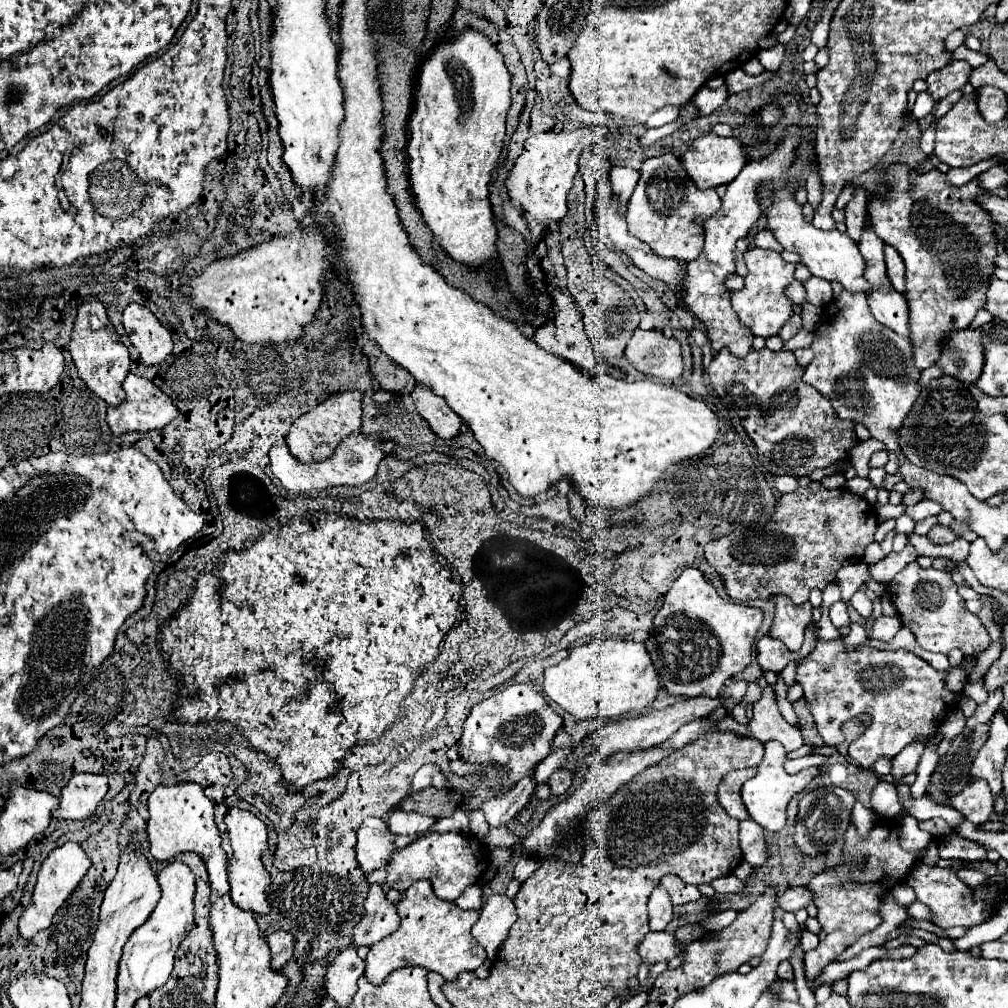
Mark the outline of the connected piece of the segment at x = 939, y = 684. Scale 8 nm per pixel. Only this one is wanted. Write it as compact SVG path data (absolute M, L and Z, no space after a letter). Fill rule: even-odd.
M837 636L829 642L817 638L815 648L797 662L795 682L803 686L803 698L807 700L809 712L813 714L823 740L827 744L841 744L847 740L849 756L863 768L873 768L879 758L895 758L907 744L915 740L927 740L927 736L935 734L943 720L959 706L959 692L947 688L945 672L935 670L923 658L909 650L879 650L867 644L847 646L843 644L843 636ZM851 724L853 728L857 724L855 738L849 738L853 732L847 732Z

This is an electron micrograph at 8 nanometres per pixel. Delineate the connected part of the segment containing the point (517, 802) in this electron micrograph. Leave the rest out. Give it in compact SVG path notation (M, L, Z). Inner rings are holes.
M523 778L521 782L517 782L517 786L509 792L503 794L501 798L489 798L481 804L481 810L489 822L489 826L507 826L509 820L513 818L515 812L519 812L519 808L525 806L531 790L533 790L535 780Z

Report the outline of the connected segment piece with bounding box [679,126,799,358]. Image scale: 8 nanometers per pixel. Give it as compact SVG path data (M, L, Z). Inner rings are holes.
M791 126L779 148L757 162L749 162L739 176L727 186L727 192L723 196L723 206L717 214L713 214L705 224L705 248L699 258L685 262L685 278L681 284L681 306L685 306L691 314L695 314L711 340L711 346L715 352L721 348L729 348L729 352L737 358L745 358L751 350L753 334L737 320L735 310L731 308L731 292L725 288L725 280L729 274L735 274L735 242L739 238L745 238L749 228L757 222L761 216L761 206L757 202L757 186L761 186L761 180L765 178L781 178L791 168L791 162L795 160L795 148L799 144L799 128Z

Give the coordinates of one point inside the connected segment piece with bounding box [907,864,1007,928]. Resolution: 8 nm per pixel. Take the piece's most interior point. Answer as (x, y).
(951, 902)

